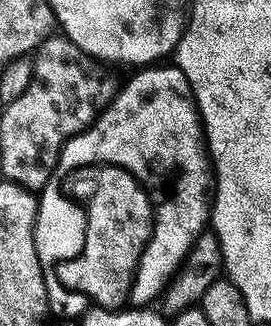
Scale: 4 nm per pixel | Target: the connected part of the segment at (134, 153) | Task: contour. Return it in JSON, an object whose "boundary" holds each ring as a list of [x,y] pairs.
{"boundary":[[[161,63],[156,67],[141,67],[125,86],[118,88],[113,100],[89,128],[72,137],[61,149],[61,158],[57,167],[69,169],[71,163],[79,163],[87,157],[99,156],[106,164],[120,161],[129,165],[132,174],[136,174],[139,183],[149,195],[153,206],[153,230],[143,259],[139,259],[140,272],[135,274],[133,289],[129,292],[129,301],[137,307],[149,307],[165,292],[165,286],[193,248],[195,239],[206,232],[211,217],[211,162],[205,143],[205,134],[201,128],[201,116],[193,102],[193,92],[176,64]]]}

